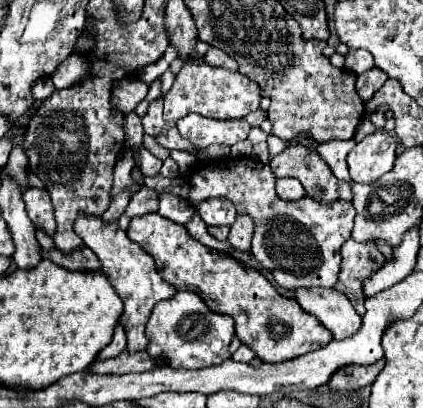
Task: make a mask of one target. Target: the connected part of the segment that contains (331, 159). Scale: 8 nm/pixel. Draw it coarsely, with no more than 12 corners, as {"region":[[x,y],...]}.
{"region":[[355,141],[319,143],[317,153],[333,175],[351,183],[347,153]]}

